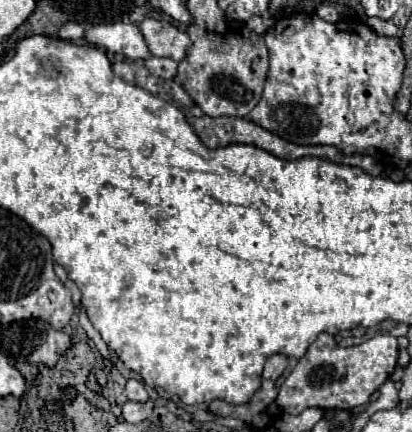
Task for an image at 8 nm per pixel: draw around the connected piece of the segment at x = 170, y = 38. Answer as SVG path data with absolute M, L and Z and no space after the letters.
M145 18L141 24L135 24L141 28L141 34L145 36L147 48L153 56L167 56L175 62L185 60L187 50L191 48L191 38L184 30L179 29L167 20L155 20Z

